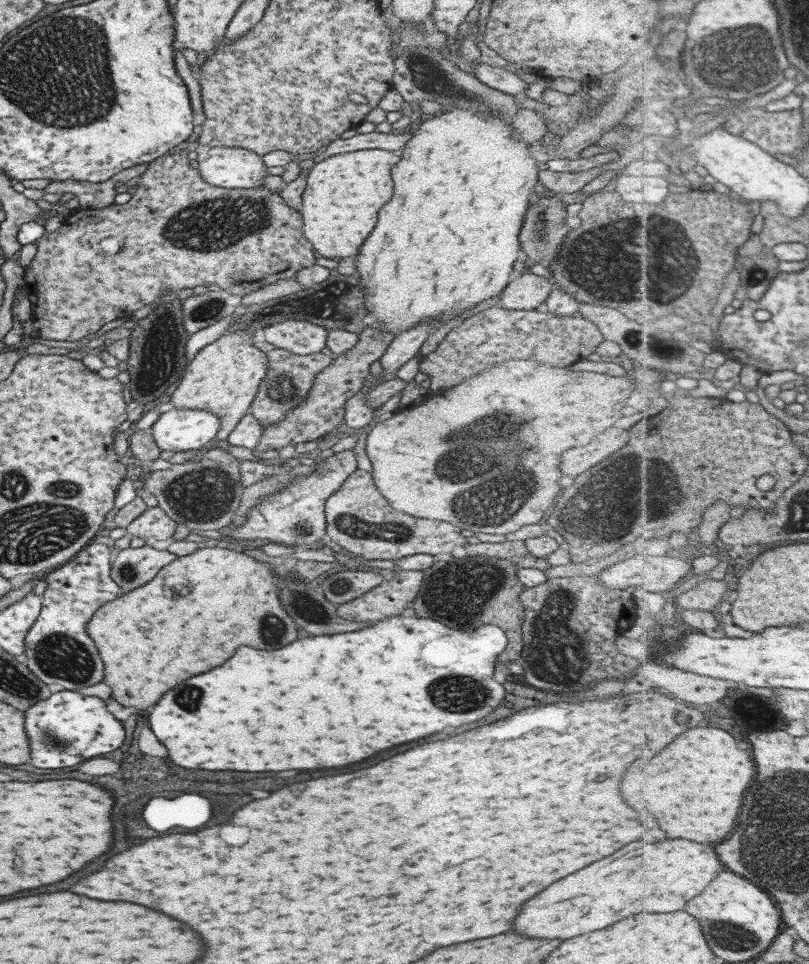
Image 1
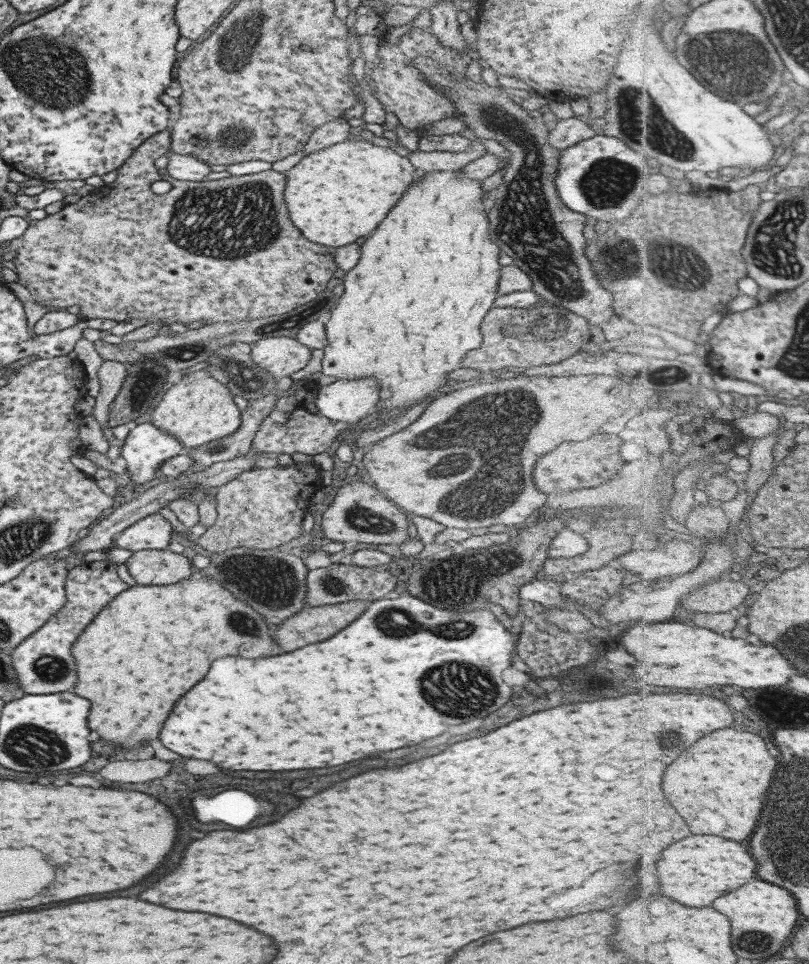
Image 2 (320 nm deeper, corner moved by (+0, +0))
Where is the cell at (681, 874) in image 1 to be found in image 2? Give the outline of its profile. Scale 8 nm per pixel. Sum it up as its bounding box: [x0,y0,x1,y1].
[659,836,758,906]

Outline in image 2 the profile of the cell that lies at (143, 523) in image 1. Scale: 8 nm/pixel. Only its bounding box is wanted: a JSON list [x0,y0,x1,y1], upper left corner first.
[113,513,171,553]

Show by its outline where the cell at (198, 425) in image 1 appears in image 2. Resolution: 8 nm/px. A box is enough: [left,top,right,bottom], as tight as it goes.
[119,423,182,484]

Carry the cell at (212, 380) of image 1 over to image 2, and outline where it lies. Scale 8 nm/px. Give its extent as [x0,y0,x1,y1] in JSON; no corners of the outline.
[148,371,240,453]

